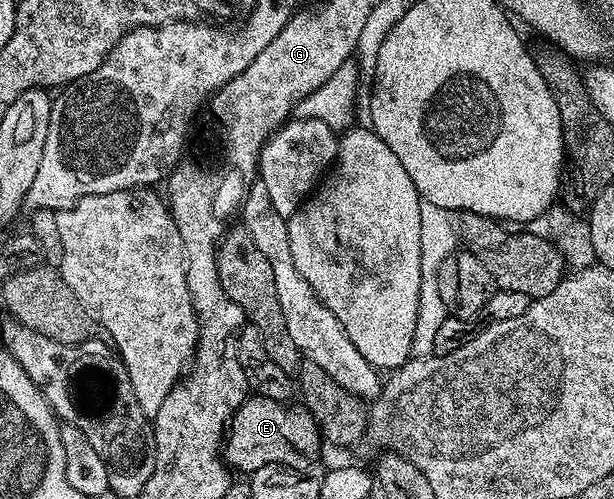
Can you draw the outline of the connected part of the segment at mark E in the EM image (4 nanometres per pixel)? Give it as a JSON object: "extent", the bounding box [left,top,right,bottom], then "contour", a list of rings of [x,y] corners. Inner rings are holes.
{"extent":[224,394,324,474],"contour":[[[257,394],[247,395],[224,433],[224,460],[235,473],[249,474],[265,464],[305,470],[315,463],[314,455],[324,444],[318,423],[310,412],[290,407],[294,406]]]}

